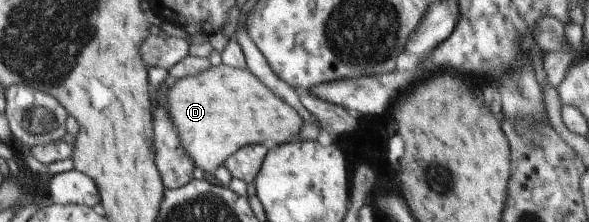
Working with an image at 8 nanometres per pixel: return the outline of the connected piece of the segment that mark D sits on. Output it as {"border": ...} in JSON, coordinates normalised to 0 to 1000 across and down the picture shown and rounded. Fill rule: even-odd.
{"border":[[[380,284],[358,297],[334,338],[323,338],[301,356],[285,401],[285,464],[282,491],[289,536],[295,545],[299,581],[306,581],[306,644],[323,698],[323,716],[357,797],[374,743],[380,743],[397,689],[404,689],[419,653],[445,649],[448,635],[467,635],[470,653],[494,640],[513,572],[513,527],[492,473],[482,464],[462,410],[450,392],[438,347],[418,302],[404,311]]]}

